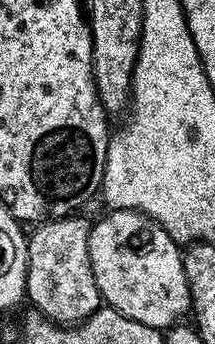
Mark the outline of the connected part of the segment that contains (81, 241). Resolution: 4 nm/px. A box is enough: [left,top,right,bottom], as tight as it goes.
[27,213,101,325]

